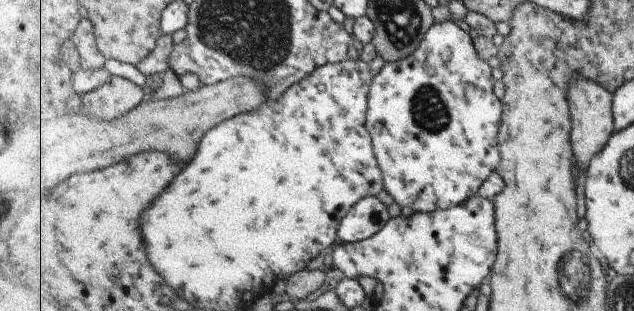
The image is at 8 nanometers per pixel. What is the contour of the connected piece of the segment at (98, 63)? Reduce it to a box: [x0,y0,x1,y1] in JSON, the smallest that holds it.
[69,17,106,70]

